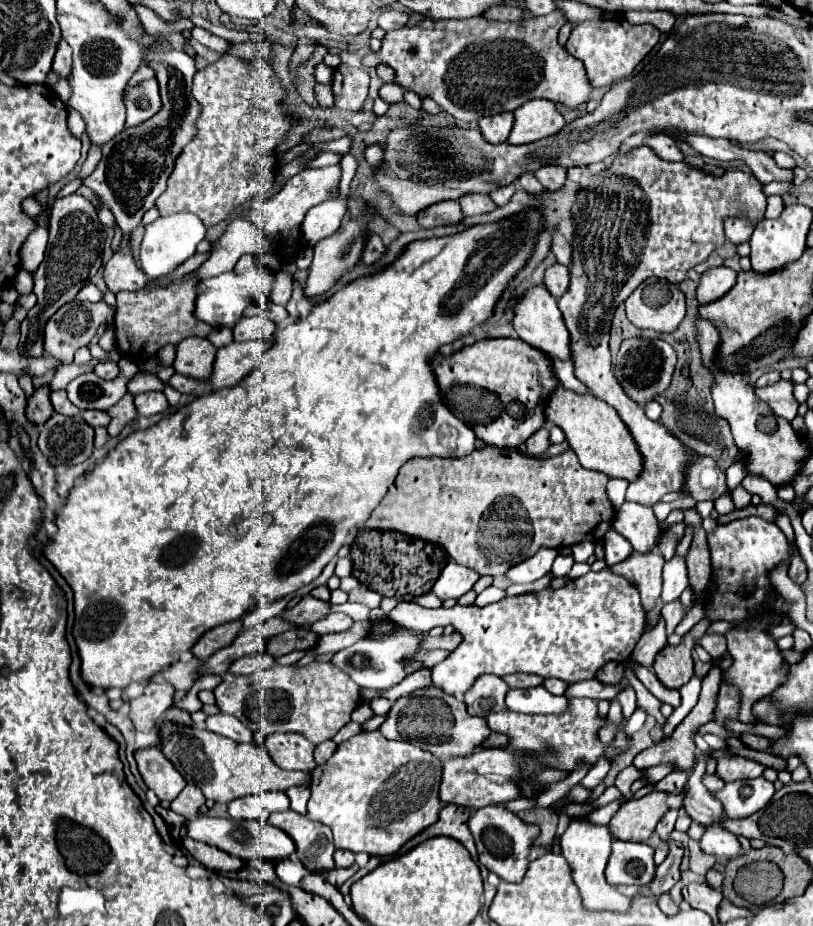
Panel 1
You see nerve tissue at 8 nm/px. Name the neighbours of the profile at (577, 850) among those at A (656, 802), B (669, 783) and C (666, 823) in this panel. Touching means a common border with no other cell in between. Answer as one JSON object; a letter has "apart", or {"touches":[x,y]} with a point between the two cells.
{"A":{"touches":[609,832]},"B":"apart","C":"apart"}

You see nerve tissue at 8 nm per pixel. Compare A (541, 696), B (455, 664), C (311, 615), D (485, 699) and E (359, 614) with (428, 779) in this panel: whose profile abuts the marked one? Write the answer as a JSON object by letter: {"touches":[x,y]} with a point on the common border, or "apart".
{"A":"apart","B":"apart","C":"apart","D":"apart","E":"apart"}

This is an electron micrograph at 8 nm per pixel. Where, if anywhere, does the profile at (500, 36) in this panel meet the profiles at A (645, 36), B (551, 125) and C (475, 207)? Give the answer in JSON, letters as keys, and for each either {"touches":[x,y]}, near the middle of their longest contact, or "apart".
{"A":{"touches":[582,64]},"B":{"touches":[534,99]},"C":"apart"}

